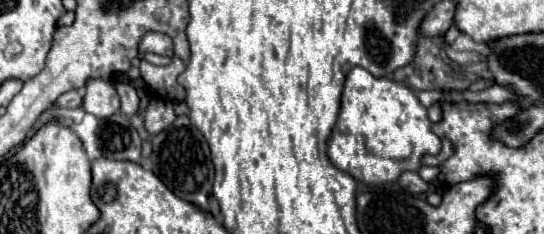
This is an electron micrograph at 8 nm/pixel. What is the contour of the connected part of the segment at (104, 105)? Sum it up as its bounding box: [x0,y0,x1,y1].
[83,79,119,119]

